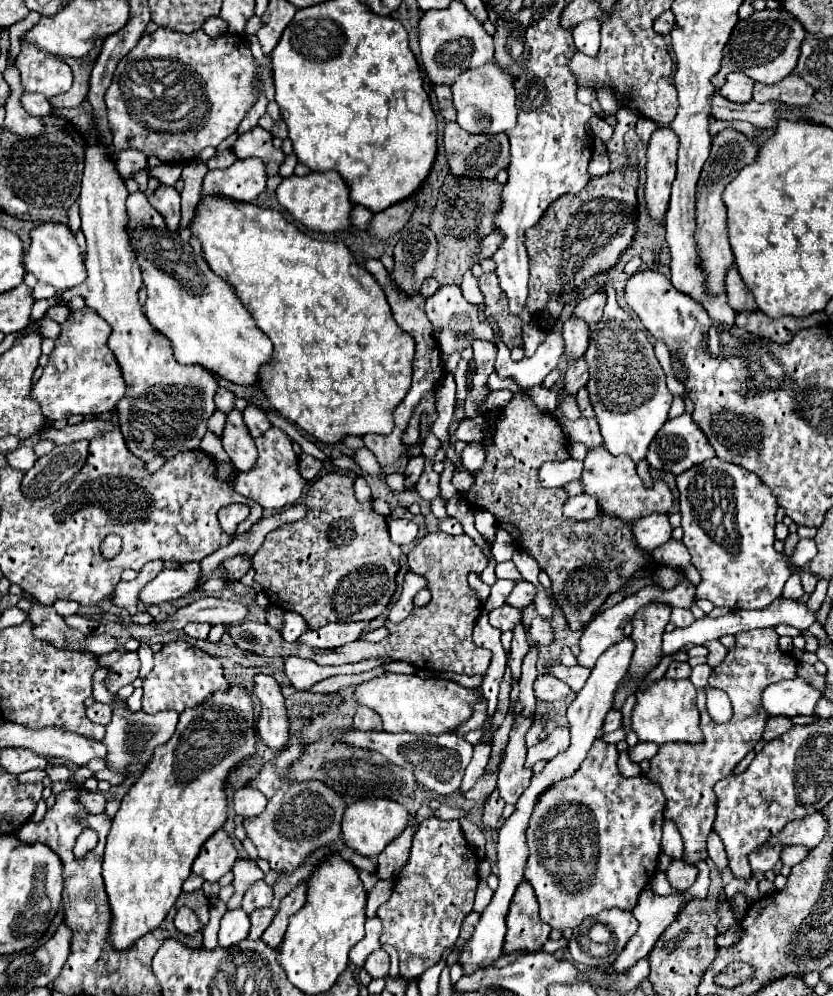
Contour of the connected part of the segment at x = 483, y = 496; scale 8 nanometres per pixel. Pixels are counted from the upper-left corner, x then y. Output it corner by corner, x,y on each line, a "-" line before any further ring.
522,393
514,395
506,409
498,413
498,425
494,425
490,439
492,445
486,447
486,463
480,471
474,473
474,485
466,493
462,493
462,499
468,505
474,505
476,509
490,511
498,519
498,525
512,535
514,543
538,561
540,569
546,571
552,579
552,597
564,611
570,629
582,629
596,615
598,607
606,601
606,597
618,591
624,585
624,581
630,575
634,575
634,571
648,565
652,561
652,555
640,551
640,547
634,541
632,527
618,517
598,515
590,521
574,521
562,515
562,505
568,499
566,491
562,487
542,487
538,481
538,469
546,461
566,461
570,457
568,439
562,433
558,421
550,413
540,411
529,396

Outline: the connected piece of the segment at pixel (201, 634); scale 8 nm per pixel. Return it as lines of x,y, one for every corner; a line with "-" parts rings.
188,623
184,627
184,633
194,639
206,639
208,631
210,631
210,623

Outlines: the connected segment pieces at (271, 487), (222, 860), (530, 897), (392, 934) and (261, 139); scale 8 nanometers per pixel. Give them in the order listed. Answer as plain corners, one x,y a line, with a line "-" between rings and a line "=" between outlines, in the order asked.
270,427
268,433
256,439
256,449
258,449
258,459
250,471
238,471
230,463
214,461
216,467
214,477
222,483
228,483
236,493
254,499
264,509
282,509
300,501
306,481
298,473
298,457
292,451
292,439
282,429
=
218,829
200,849
192,871
200,877
204,877
206,881
214,883
218,881
222,875
226,875
234,861
238,859
238,851
232,843
232,839
226,835
224,829
=
522,881
512,899
510,911
506,915
506,937
504,937
504,955
526,951
536,953
548,941
550,925
540,921
536,897
528,881
=
424,819
414,835
408,863
394,879
392,897
376,913
384,925
380,943
396,947
402,979
420,977
456,945
462,919
472,911
476,885
478,857
464,839
460,821
=
254,127
254,129
238,135
232,149
238,159
248,159
248,157
262,159
268,175
278,175
278,167
284,161
282,149
276,149
272,145
272,133
268,133
262,127

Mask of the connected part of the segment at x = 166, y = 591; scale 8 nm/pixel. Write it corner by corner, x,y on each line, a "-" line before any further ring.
184,563
180,569
162,569
160,575
142,589
140,601
144,605
176,601
198,587
200,573
200,563

